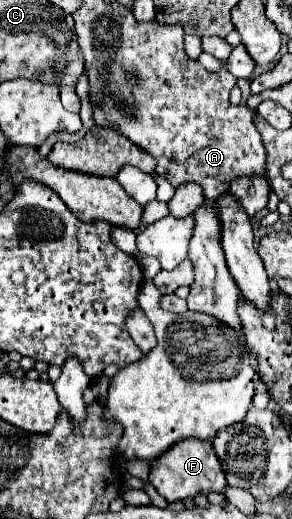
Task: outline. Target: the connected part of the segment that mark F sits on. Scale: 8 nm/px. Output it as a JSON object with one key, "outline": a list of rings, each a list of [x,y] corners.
{"outline":[[[177,441],[177,445],[169,449],[169,453],[161,455],[161,461],[153,461],[149,471],[149,483],[169,503],[183,501],[187,497],[193,497],[195,493],[207,495],[227,485],[225,475],[221,473],[221,463],[217,461],[217,455],[213,453],[211,441]]]}

